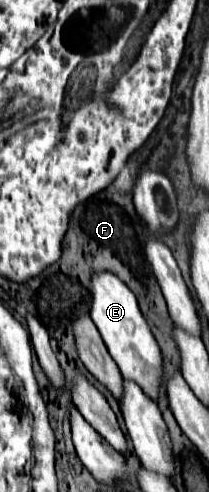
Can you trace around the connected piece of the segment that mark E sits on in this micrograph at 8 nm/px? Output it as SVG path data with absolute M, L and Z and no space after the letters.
M99 272L91 278L91 318L101 332L101 338L111 354L111 358L117 362L121 374L125 380L131 380L139 384L139 388L157 402L159 388L163 382L163 356L161 348L143 318L135 294L111 272Z

